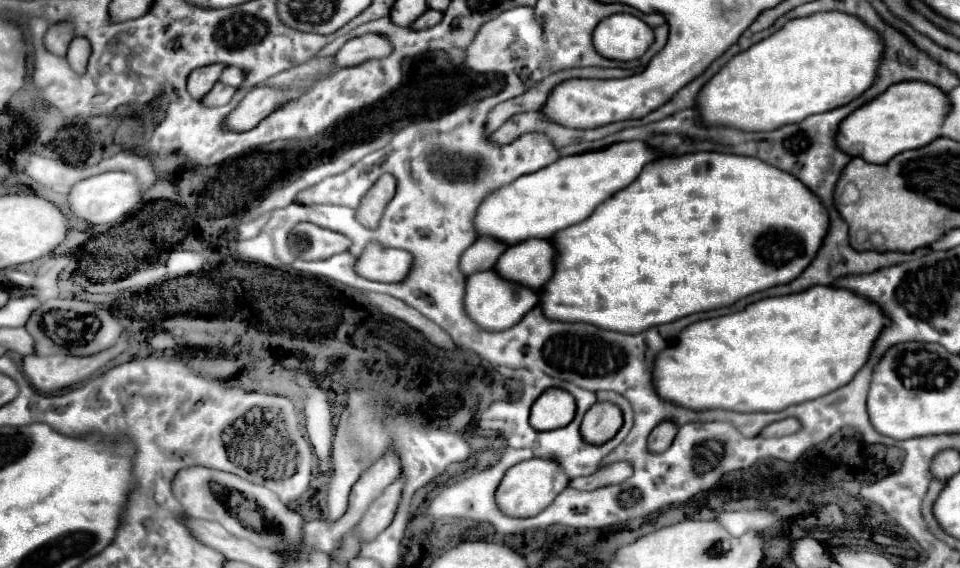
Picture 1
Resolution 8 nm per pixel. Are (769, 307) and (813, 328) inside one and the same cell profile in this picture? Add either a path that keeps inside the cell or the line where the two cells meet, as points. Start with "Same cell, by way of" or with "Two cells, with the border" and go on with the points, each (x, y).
Same cell, by way of (778, 308)

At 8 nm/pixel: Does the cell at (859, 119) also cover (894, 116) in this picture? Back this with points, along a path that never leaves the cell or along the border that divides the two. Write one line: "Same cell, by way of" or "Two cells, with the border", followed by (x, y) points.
Same cell, by way of (885, 109)

